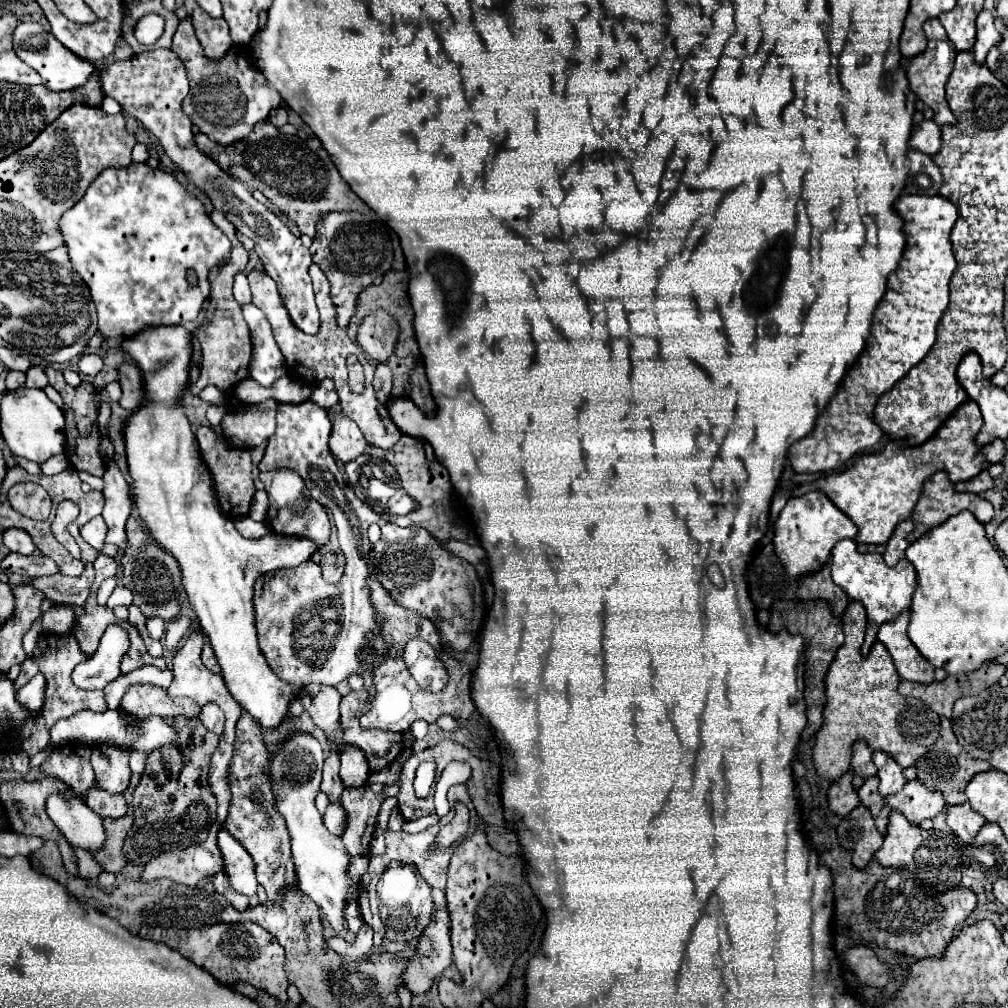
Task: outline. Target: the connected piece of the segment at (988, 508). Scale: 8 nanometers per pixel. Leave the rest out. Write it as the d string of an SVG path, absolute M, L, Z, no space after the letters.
M935 472L935 474L925 482L923 492L921 492L921 498L919 498L917 506L915 506L913 512L911 512L911 520L913 520L913 524L915 524L915 530L913 530L911 534L907 534L907 540L913 542L915 538L921 538L927 530L931 530L931 528L943 524L949 516L955 516L955 514L959 514L961 510L969 510L981 524L987 524L987 522L993 518L993 506L991 506L991 502L987 502L985 498L981 498L981 496L977 496L977 494L971 494L971 492L963 492L963 494L955 492L955 490L953 490L953 484L951 484L949 478L947 478L947 474L945 474L945 472Z

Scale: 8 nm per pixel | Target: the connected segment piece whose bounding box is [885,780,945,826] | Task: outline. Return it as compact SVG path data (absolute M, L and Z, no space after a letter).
M917 780L907 782L897 794L885 798L887 806L901 812L909 824L917 826L927 818L935 818L945 808L945 800L941 792L927 792Z

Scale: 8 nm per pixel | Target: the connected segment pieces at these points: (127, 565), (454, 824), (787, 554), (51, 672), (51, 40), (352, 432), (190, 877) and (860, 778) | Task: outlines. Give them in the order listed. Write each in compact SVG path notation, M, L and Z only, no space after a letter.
M135 518L127 520L127 538L131 548L123 556L123 586L133 592L133 604L145 614L145 618L161 618L165 622L177 620L181 612L181 604L185 602L187 594L181 584L181 568L177 560L163 552L157 546L149 546L149 536L137 526Z
M457 804L457 810L455 810L455 818L441 828L436 836L435 844L431 847L430 852L434 853L436 850L445 849L455 840L459 840L461 836L465 836L469 828L469 810L465 804Z
M809 492L801 498L791 498L775 522L773 538L775 554L787 574L791 578L799 578L823 568L823 564L829 562L829 554L835 542L843 538L853 538L857 534L857 526L847 524L851 524L847 516L823 492Z
M41 632L39 638L37 638L37 646L31 654L33 662L39 666L41 674L45 676L47 680L47 688L45 688L45 706L41 710L45 722L47 722L47 728L51 728L57 720L61 718L69 718L71 714L79 712L79 710L107 710L107 702L103 698L103 692L87 692L87 690L81 690L73 684L71 680L71 672L77 664L89 660L89 656L85 652L81 652L79 648L79 642L73 634L67 634L67 636L55 636L51 632Z
M19 22L17 28L13 30L13 50L15 54L25 62L29 64L31 68L35 68L41 78L43 78L43 84L55 92L61 92L61 90L69 90L69 88L77 88L81 86L95 70L93 64L89 62L83 62L81 58L77 58L75 54L67 52L67 48L63 48L59 44L59 40L47 32L39 22Z
M335 414L329 448L335 458L339 458L341 462L349 462L363 454L363 448L367 448L367 440L363 438L359 426L355 426L351 418Z
M214 823L209 830L209 838L203 844L189 846L185 850L163 852L145 866L141 880L169 878L185 886L197 886L201 880L211 878L223 870L223 860L219 856L217 835L221 825Z
M863 742L853 744L851 768L853 768L853 788L859 788L869 776L875 776L875 764L871 764L871 750L867 750Z

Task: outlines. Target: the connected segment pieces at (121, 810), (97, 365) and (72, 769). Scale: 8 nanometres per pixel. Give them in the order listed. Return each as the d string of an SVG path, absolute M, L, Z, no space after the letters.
M91 788L87 792L87 806L103 818L121 818L127 814L127 802L123 796L111 796L99 788Z
M83 354L79 356L79 372L85 376L95 376L103 368L103 360L97 354Z
M57 746L49 760L39 768L45 776L55 776L63 780L73 792L87 792L95 784L95 772L89 762L91 748L79 746Z

